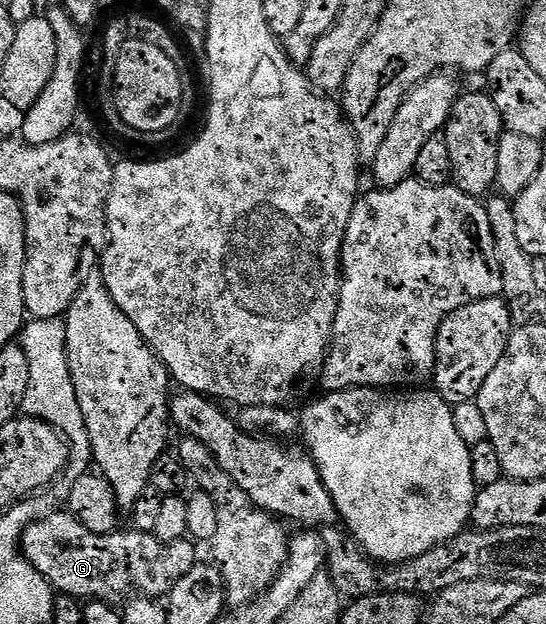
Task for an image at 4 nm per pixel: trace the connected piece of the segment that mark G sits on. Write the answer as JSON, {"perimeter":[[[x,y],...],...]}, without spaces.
{"perimeter":[[[67,510],[54,511],[28,524],[20,537],[20,550],[61,596],[73,595],[83,601],[120,605],[137,593],[144,597],[167,596],[184,576],[187,538],[164,543],[151,530],[123,529],[99,535],[86,529],[86,525]]]}

